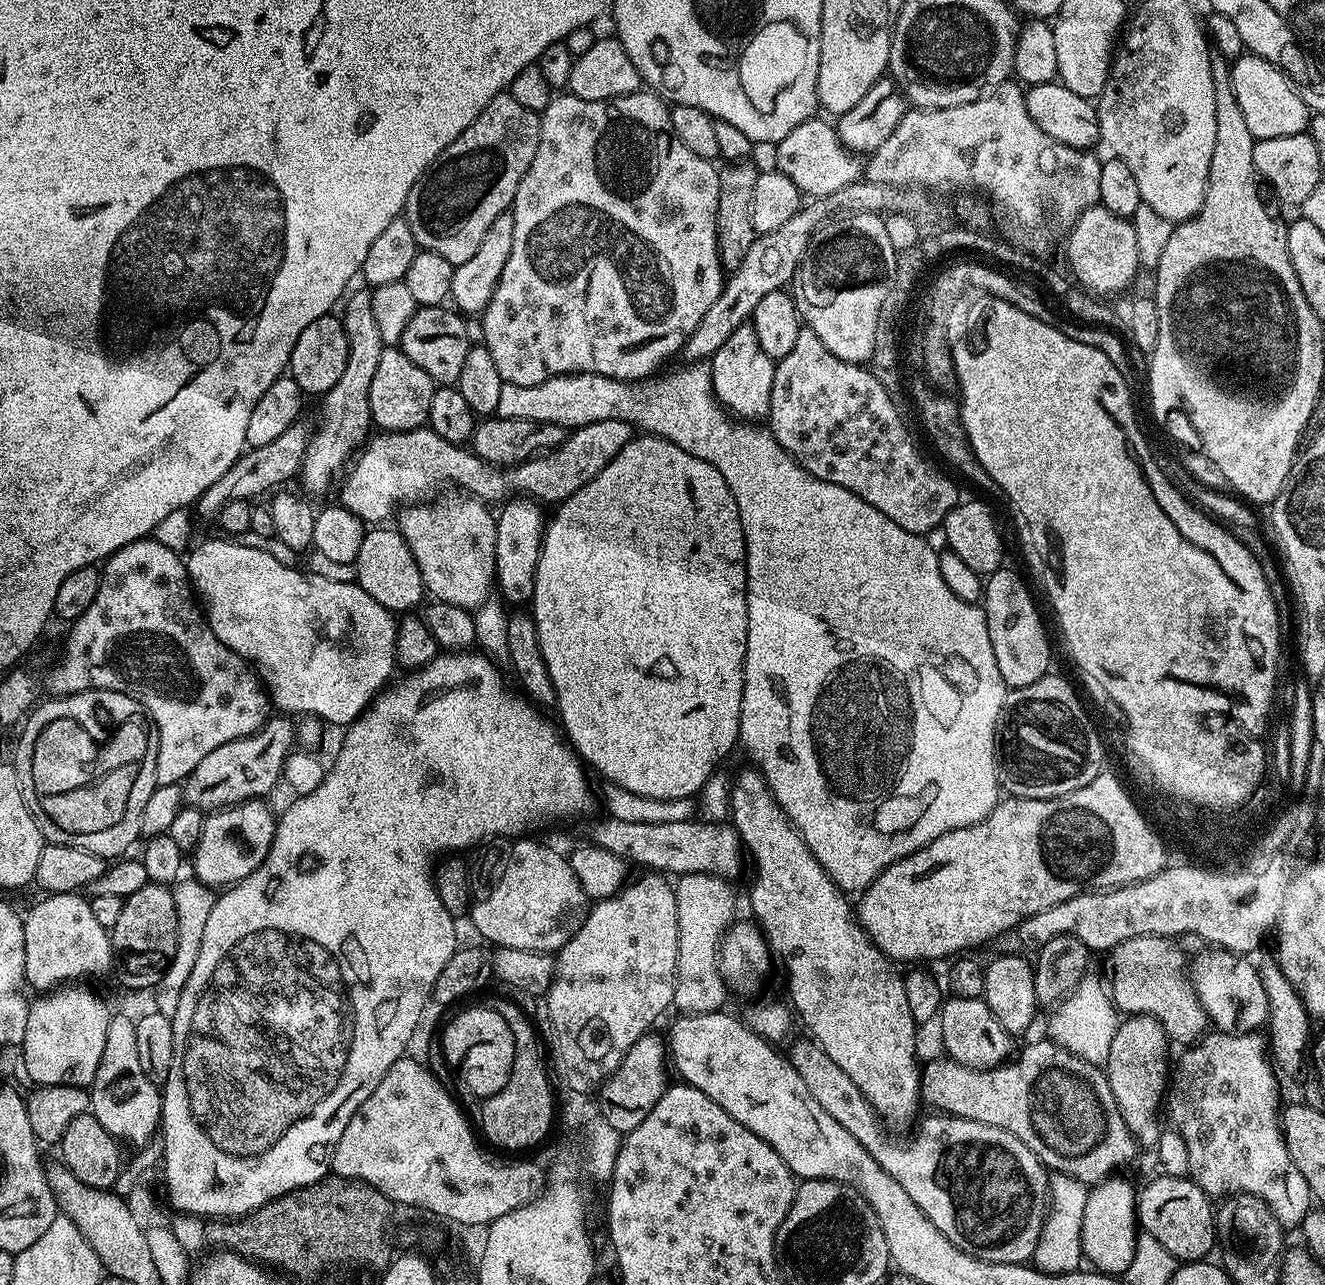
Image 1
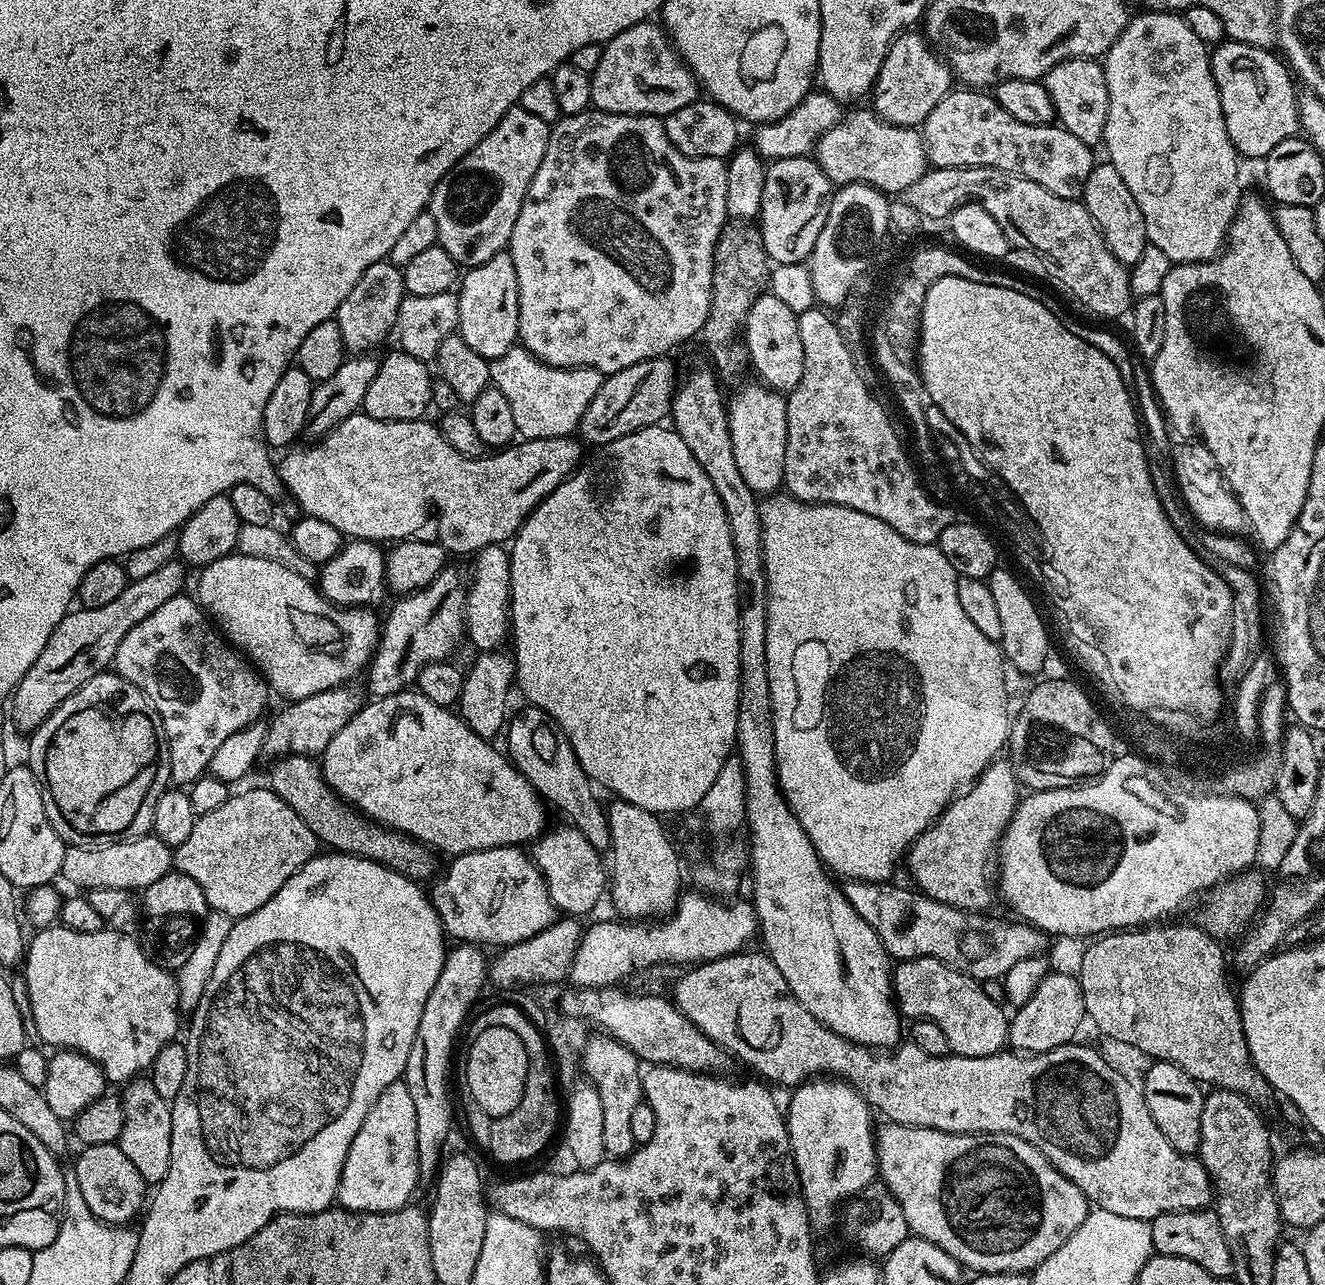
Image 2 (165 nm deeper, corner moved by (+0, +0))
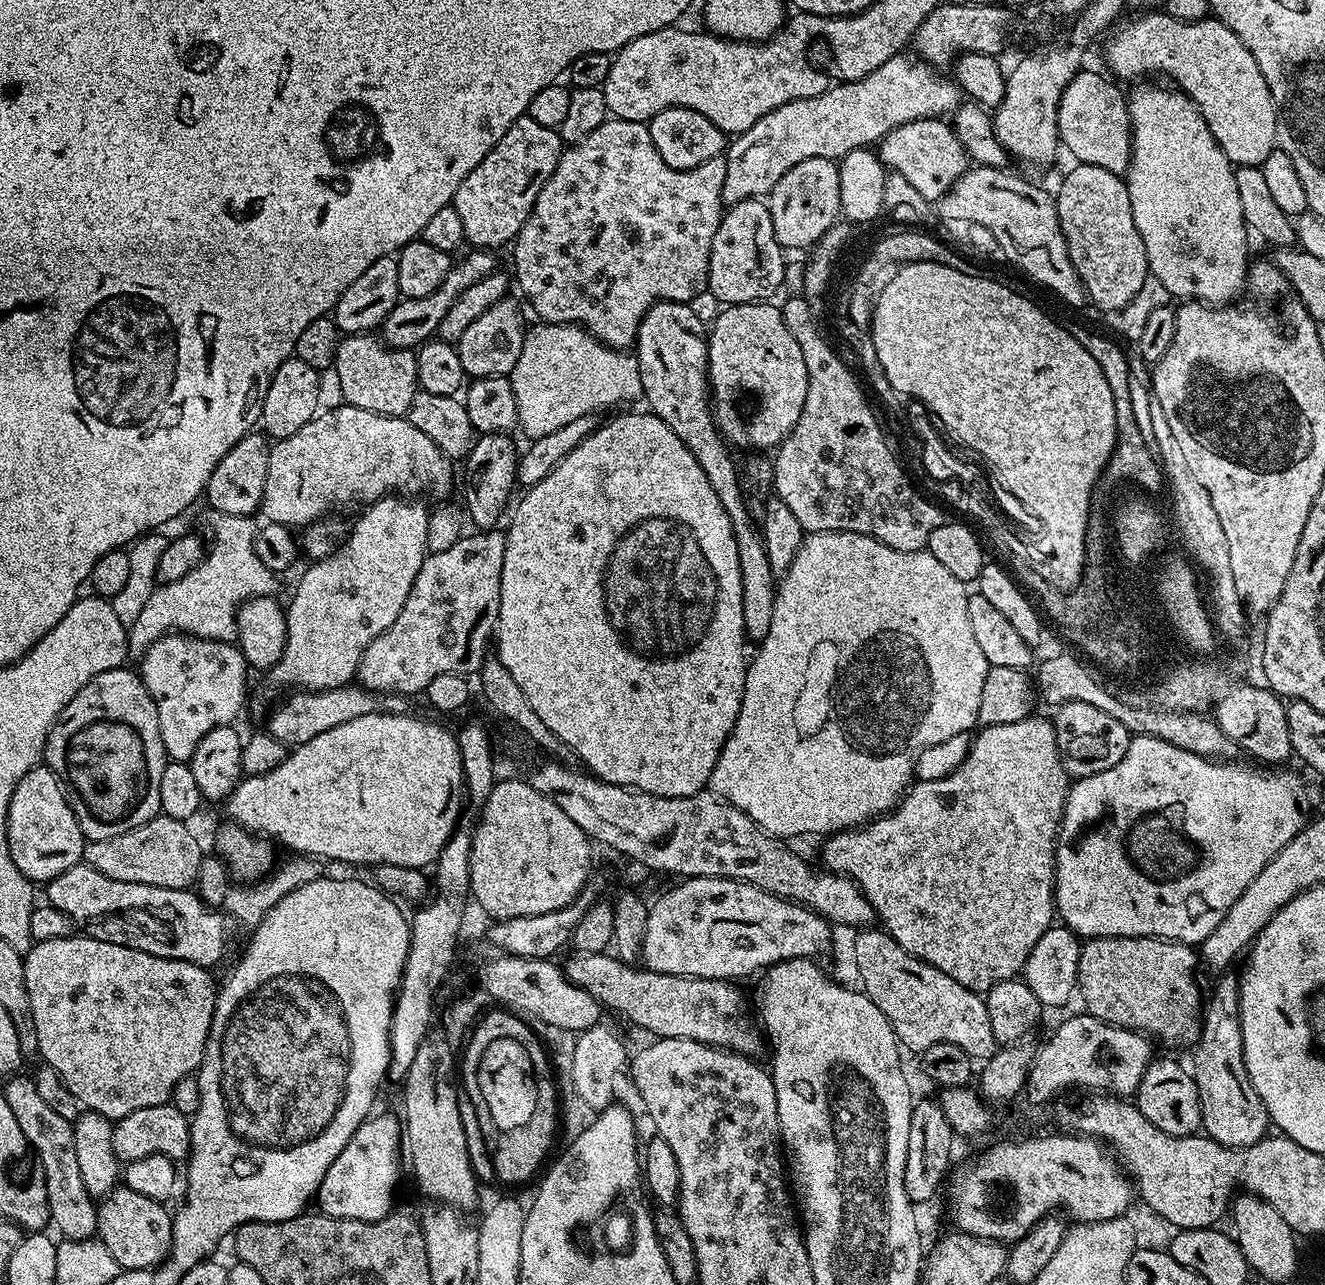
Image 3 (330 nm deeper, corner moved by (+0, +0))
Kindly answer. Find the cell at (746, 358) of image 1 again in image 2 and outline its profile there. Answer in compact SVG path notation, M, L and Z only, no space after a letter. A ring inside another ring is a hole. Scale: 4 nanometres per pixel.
M763 382L741 383L727 401L730 442L734 446L734 462L746 486L757 497L781 491L786 466L786 406L787 399Z

